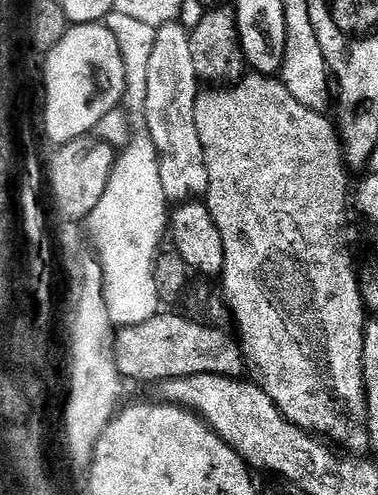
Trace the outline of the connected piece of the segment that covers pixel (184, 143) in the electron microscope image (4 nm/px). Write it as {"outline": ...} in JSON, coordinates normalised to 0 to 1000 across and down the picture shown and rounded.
{"outline":[[[476,42],[444,44],[415,55],[410,97],[399,103],[399,121],[389,143],[389,210],[378,244],[381,261],[399,275],[421,315],[421,364],[431,364],[431,388],[458,412],[487,412],[532,404],[553,390],[548,331],[537,315],[537,291],[526,283],[526,259],[516,259],[516,210],[526,188],[526,160],[516,145],[516,119],[505,113],[503,63],[479,53]]]}

